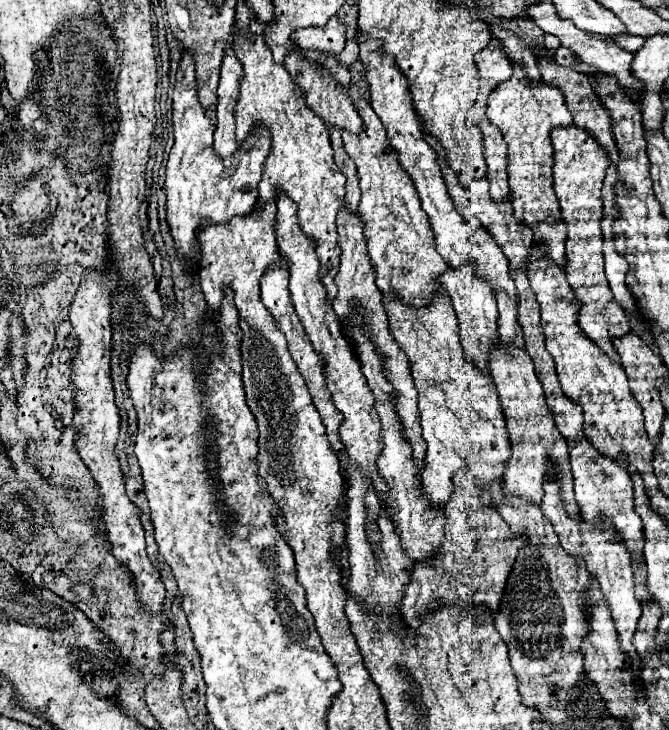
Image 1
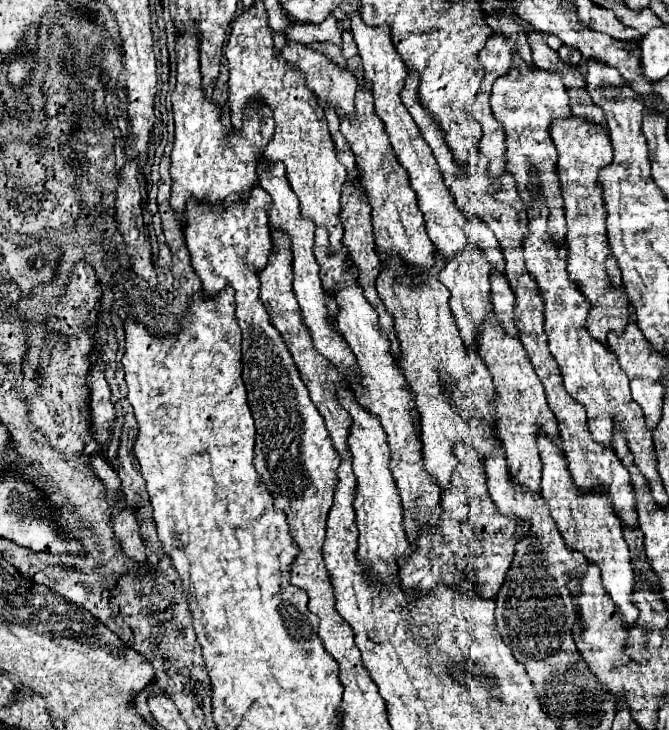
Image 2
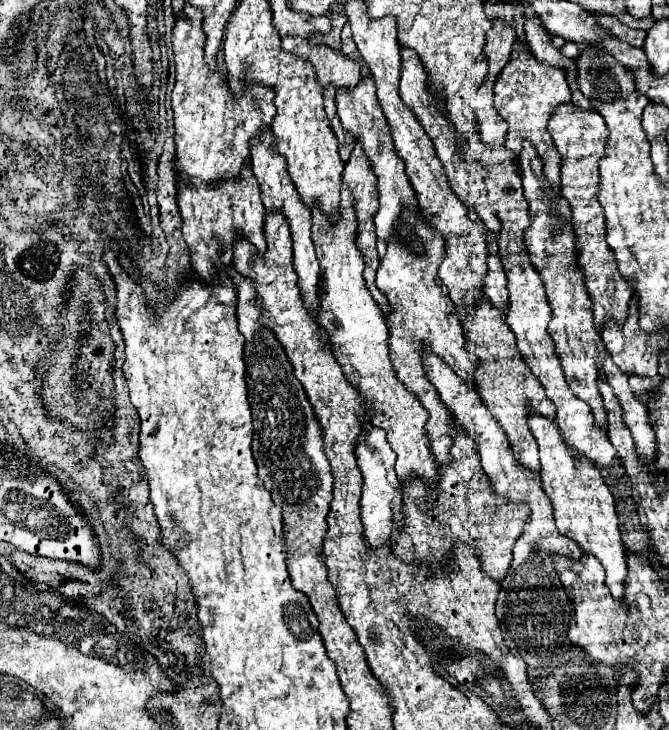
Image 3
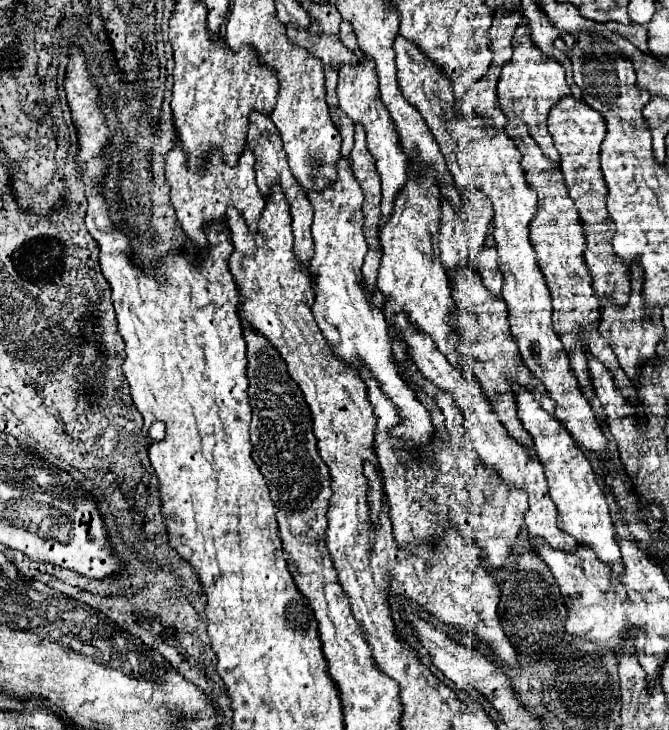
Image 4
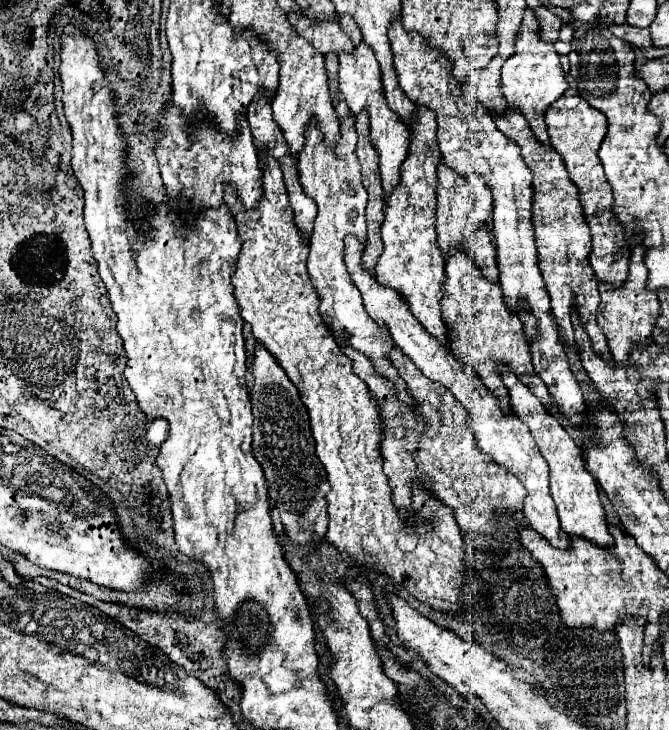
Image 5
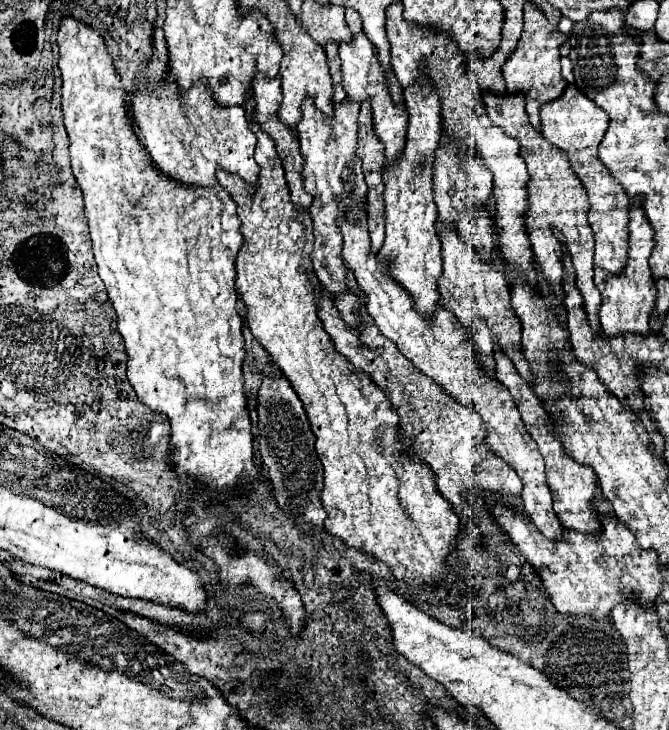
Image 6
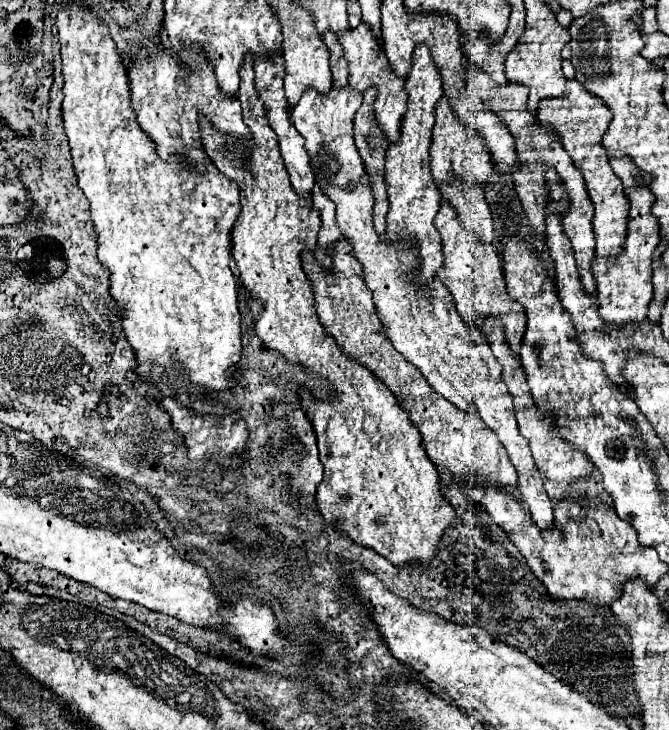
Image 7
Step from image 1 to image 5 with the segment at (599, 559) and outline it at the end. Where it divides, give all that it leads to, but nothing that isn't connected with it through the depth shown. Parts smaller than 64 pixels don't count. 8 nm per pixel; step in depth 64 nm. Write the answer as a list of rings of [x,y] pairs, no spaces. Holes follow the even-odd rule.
[[[502,368],[500,378],[508,386],[508,394],[510,394],[510,400],[512,400],[512,410],[518,414],[518,418],[524,424],[528,424],[528,428],[530,428],[544,460],[548,462],[550,490],[552,490],[552,498],[556,502],[556,510],[558,510],[562,530],[566,534],[584,536],[586,540],[590,540],[590,542],[594,542],[602,548],[610,548],[614,540],[608,532],[608,522],[604,518],[604,508],[602,508],[602,502],[598,498],[598,484],[596,484],[596,478],[586,470],[586,462],[580,458],[582,456],[580,446],[576,446],[576,442],[562,428],[562,424],[554,416],[548,414],[548,410],[540,404],[540,400],[528,390],[528,386],[524,386],[518,380],[518,376],[510,368]]]

